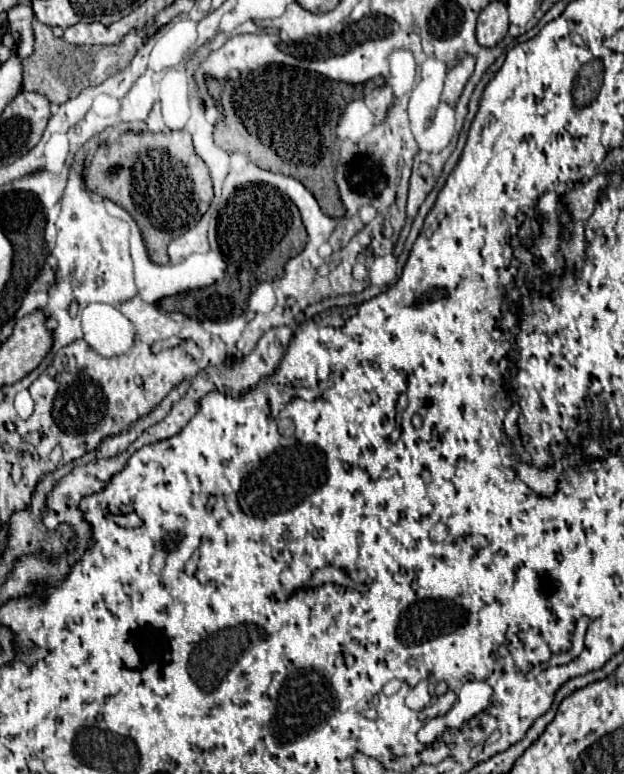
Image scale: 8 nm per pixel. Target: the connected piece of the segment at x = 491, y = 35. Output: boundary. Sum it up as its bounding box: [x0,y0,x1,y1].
[477,3,509,47]

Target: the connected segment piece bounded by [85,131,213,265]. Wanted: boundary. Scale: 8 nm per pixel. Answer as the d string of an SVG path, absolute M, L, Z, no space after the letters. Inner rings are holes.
M187 131L123 133L111 145L99 147L91 161L87 189L125 207L145 235L149 257L167 265L167 245L173 233L185 233L207 213L213 203L213 183L205 161L195 153Z

